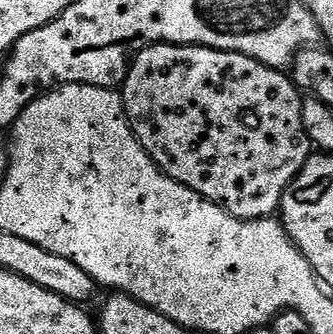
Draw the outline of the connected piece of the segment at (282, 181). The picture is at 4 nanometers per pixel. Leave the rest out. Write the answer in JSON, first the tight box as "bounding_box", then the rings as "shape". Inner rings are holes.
{"bounding_box":[119,44,311,220],"shape":[[[151,44],[142,47],[132,57],[125,74],[125,82],[120,85],[119,95],[121,104],[125,107],[125,120],[129,123],[129,128],[143,146],[145,153],[153,159],[157,169],[175,182],[195,190],[195,194],[207,198],[212,204],[240,220],[263,220],[272,217],[280,209],[281,195],[287,190],[289,183],[297,177],[299,170],[303,170],[311,155],[311,145],[303,130],[301,89],[284,71],[268,68],[263,62],[247,58],[238,52],[224,52],[218,48],[203,48],[192,44]]]}

